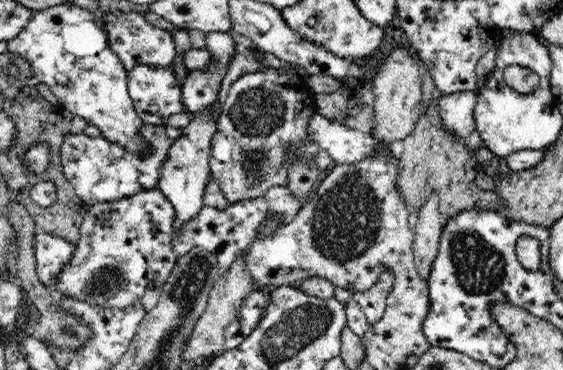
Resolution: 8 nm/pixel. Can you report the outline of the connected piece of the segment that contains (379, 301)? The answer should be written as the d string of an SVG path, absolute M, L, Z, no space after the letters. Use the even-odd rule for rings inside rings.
M384 272L382 279L366 293L352 293L351 296L362 306L363 314L372 326L377 324L384 315L386 293L393 285L393 273Z

